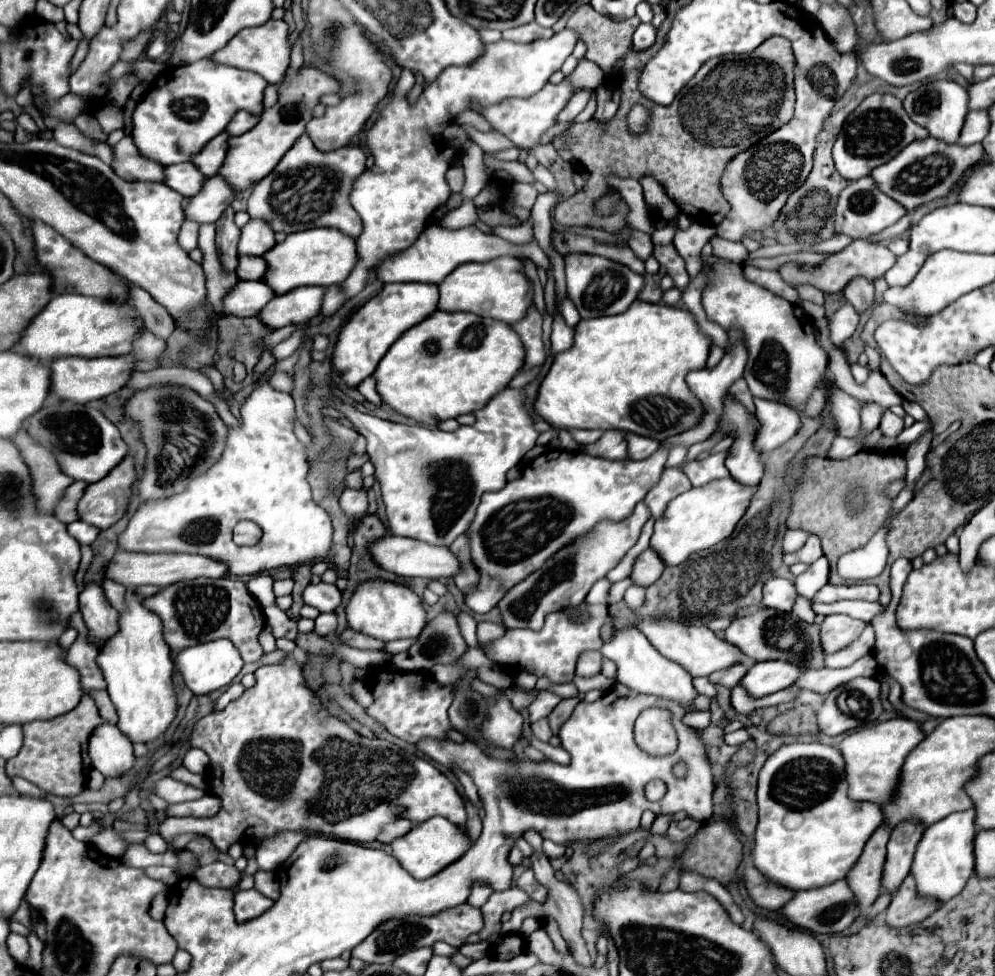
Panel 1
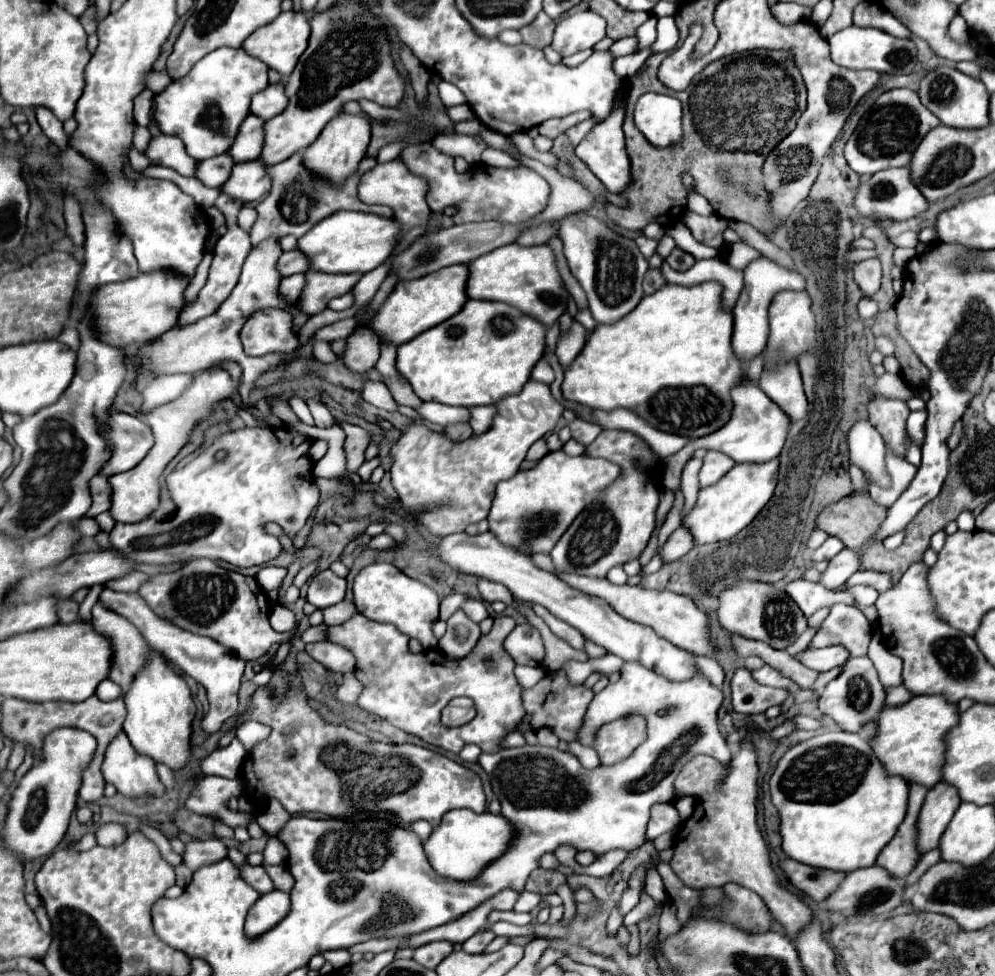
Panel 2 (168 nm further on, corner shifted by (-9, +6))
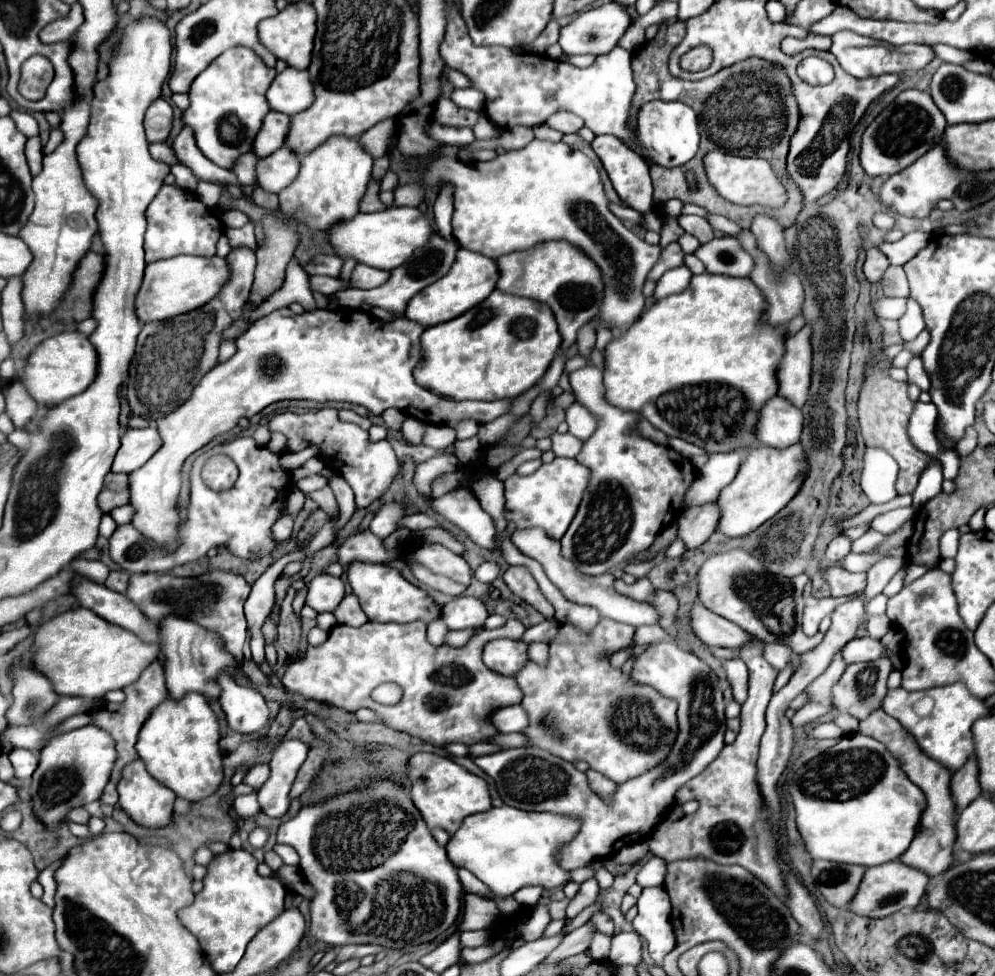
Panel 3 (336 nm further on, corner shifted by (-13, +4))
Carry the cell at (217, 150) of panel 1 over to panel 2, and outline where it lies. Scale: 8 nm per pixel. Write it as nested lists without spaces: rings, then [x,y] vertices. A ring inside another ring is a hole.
[[[252,114],[240,124],[236,140],[230,146],[230,150],[226,152],[228,156],[232,156],[234,162],[256,160],[260,156],[260,148],[262,148],[262,124],[264,124],[264,120],[258,120]]]

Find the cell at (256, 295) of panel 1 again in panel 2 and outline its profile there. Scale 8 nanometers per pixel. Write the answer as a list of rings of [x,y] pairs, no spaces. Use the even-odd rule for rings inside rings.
[[[294,274],[294,276],[286,276],[280,280],[280,286],[278,286],[278,294],[284,302],[292,304],[296,302],[296,298],[300,296],[302,292],[302,284],[304,284],[304,276],[302,274]]]

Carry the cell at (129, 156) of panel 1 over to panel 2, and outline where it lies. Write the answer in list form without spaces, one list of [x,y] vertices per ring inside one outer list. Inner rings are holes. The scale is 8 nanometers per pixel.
[[[160,134],[156,138],[150,138],[144,156],[152,160],[152,164],[172,168],[182,176],[194,176],[196,162],[186,154],[182,140],[178,140],[176,136]]]

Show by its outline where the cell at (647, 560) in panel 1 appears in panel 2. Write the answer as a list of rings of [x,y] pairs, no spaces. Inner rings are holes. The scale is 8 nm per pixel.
[[[682,526],[678,530],[674,530],[668,538],[668,542],[660,548],[660,558],[664,564],[670,564],[670,562],[676,562],[678,558],[682,558],[686,552],[690,552],[690,548],[694,546],[692,542],[692,536],[690,532],[686,532]]]

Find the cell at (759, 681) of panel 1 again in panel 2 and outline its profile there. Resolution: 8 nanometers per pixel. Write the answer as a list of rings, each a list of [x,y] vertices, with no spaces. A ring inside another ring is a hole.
[[[808,646],[794,658],[800,664],[804,664],[816,672],[826,672],[826,670],[832,670],[834,666],[842,666],[848,658],[848,652],[838,646],[830,646],[830,648],[810,648]]]

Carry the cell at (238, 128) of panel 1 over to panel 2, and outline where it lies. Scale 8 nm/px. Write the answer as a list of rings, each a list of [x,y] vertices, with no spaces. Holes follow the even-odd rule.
[[[284,82],[278,86],[268,86],[266,90],[258,92],[252,98],[252,106],[250,106],[250,114],[262,118],[262,120],[270,120],[274,118],[278,112],[282,112],[282,108],[286,108],[286,94],[284,94]]]

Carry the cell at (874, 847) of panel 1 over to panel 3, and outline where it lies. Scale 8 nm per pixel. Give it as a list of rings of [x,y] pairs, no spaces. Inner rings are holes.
[[[882,708],[874,710],[870,714],[870,718],[864,718],[860,722],[860,732],[884,742],[888,746],[888,750],[900,760],[900,766],[908,774],[908,778],[916,786],[922,788],[922,792],[926,794],[926,800],[928,800],[928,806],[920,820],[920,832],[912,840],[910,848],[900,856],[900,860],[908,862],[910,866],[914,866],[918,870],[924,870],[930,876],[944,874],[954,864],[954,842],[956,842],[956,804],[950,794],[952,772],[946,766],[942,766],[940,762],[926,756],[920,750],[914,736],[908,730],[904,730],[902,724],[896,718],[892,718],[890,714],[886,714]]]

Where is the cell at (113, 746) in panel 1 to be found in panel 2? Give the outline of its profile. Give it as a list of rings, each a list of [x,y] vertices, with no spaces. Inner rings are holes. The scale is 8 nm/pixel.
[[[118,732],[108,744],[102,762],[102,774],[106,782],[114,784],[118,792],[126,796],[164,794],[164,784],[158,780],[154,760],[150,760],[150,756],[138,754],[124,732]]]

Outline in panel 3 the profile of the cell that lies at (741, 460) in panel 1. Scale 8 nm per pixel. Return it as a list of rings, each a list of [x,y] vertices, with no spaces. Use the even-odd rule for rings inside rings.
[[[782,396],[770,398],[758,420],[758,444],[786,448],[800,440],[804,426],[802,410]]]

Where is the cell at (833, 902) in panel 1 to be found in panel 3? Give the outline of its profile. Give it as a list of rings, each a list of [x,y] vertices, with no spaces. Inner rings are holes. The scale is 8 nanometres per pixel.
[[[892,860],[880,866],[872,866],[866,870],[864,878],[862,878],[862,886],[858,890],[858,894],[854,896],[854,902],[850,902],[850,910],[854,910],[854,914],[862,914],[868,918],[884,918],[890,916],[902,908],[916,908],[920,898],[926,892],[926,884],[928,884],[930,876],[924,874],[918,868],[912,868],[900,860]]]

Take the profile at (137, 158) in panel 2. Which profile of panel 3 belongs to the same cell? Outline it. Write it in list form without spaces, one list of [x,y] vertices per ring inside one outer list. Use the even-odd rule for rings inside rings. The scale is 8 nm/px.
[[[175,164],[170,167],[170,172],[173,173],[176,183],[182,189],[195,191],[198,185],[198,179],[192,174],[189,168],[183,164]]]

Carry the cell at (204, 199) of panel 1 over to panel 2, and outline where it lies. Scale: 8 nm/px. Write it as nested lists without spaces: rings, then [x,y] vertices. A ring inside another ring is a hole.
[[[258,160],[234,164],[230,178],[220,188],[222,194],[240,202],[258,200],[268,190],[270,190],[270,178],[266,176],[266,168]]]

